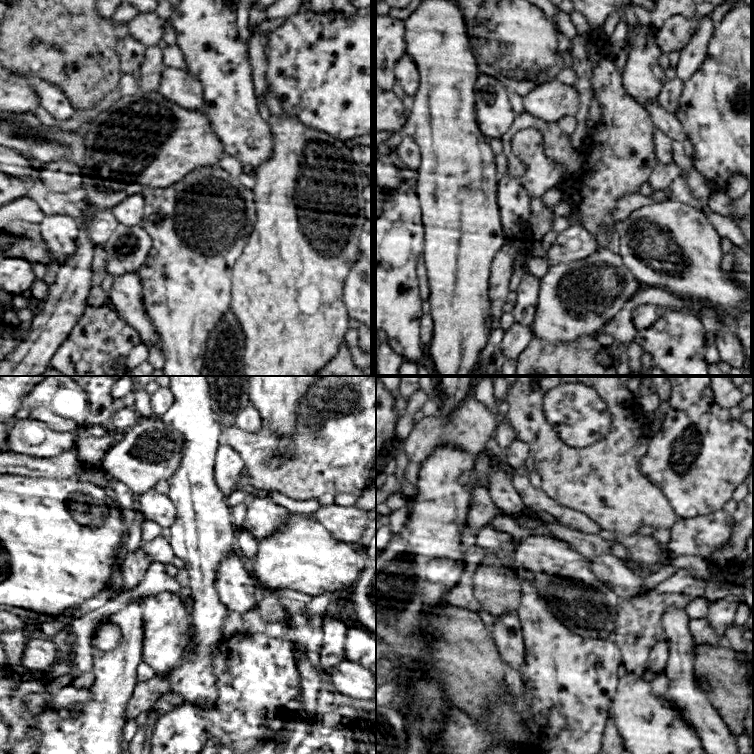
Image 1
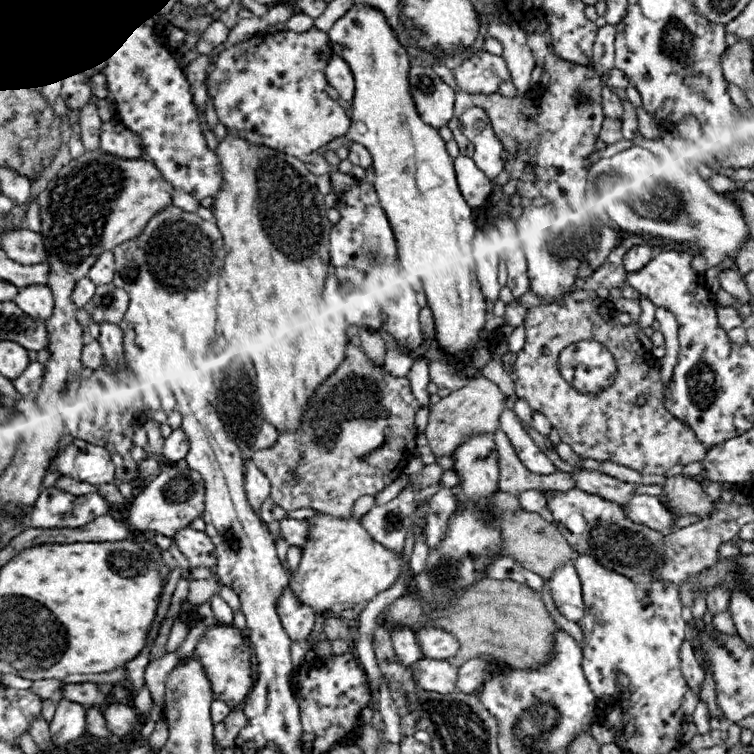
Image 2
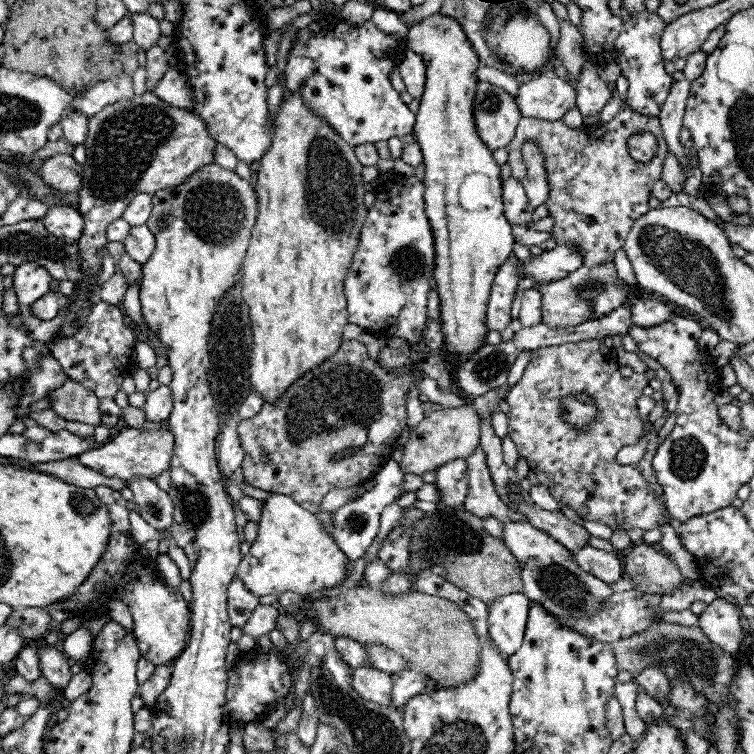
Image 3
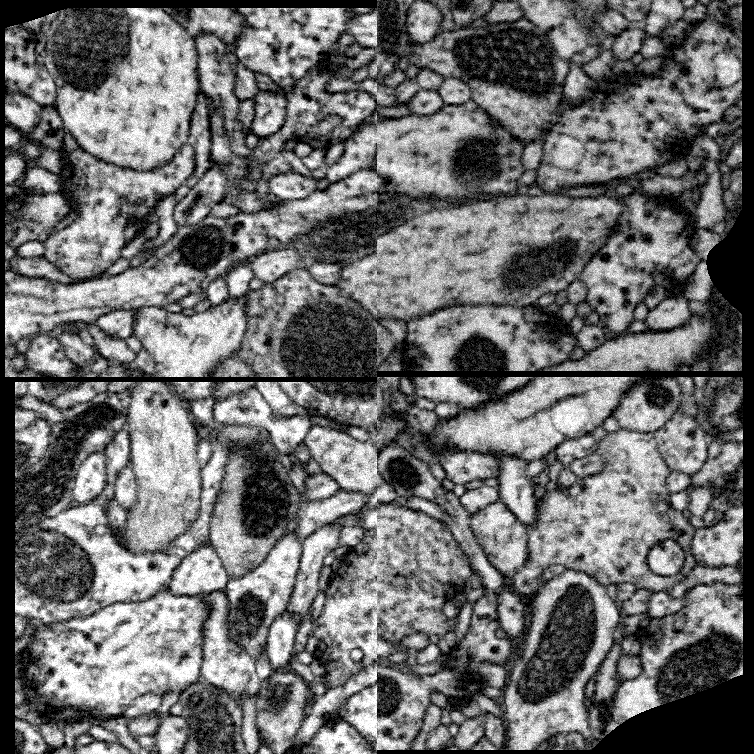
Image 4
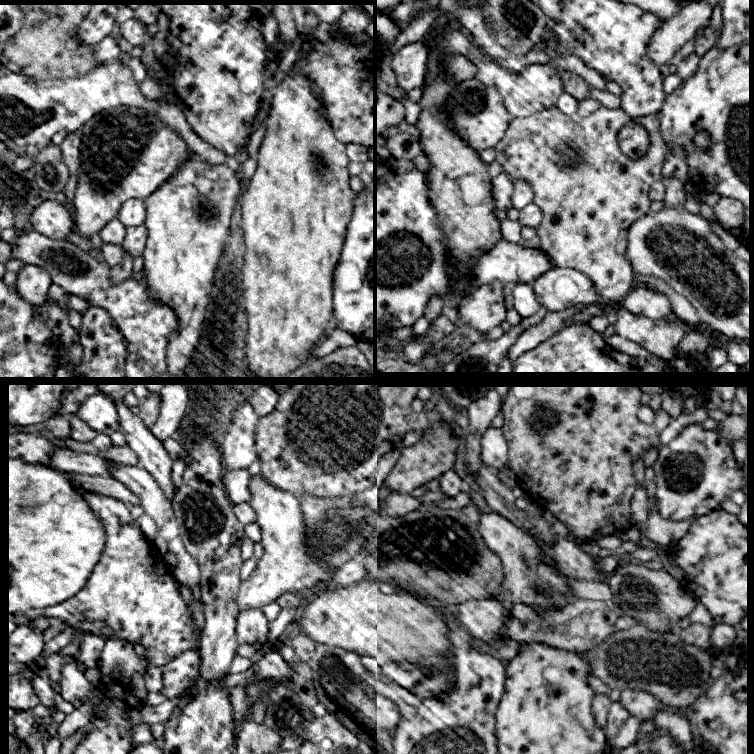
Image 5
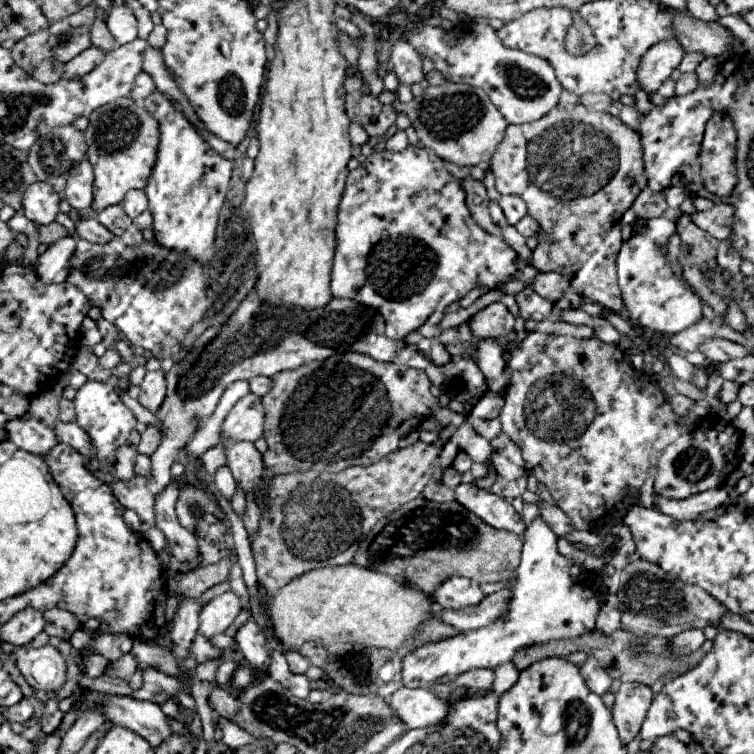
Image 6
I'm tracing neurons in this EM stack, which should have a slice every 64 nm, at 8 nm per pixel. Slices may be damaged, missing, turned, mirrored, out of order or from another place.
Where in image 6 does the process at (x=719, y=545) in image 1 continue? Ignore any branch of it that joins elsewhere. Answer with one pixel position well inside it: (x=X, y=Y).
(x=740, y=559)

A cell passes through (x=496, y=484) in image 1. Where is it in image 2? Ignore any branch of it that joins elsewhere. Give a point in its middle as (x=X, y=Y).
(x=527, y=450)

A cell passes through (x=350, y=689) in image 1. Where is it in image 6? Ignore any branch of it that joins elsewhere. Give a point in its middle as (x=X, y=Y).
(x=417, y=708)

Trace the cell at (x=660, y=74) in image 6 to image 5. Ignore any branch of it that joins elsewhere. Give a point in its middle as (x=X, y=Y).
(x=675, y=34)

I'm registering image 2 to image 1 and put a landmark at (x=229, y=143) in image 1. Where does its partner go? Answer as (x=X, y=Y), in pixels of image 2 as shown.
(x=185, y=183)

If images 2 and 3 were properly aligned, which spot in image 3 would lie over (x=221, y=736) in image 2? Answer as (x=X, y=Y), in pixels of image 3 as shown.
(x=142, y=696)

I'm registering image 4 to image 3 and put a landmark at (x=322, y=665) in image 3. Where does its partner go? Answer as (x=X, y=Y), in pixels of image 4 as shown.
(x=100, y=415)

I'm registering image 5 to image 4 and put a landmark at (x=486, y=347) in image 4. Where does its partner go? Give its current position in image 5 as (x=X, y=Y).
(x=385, y=249)

